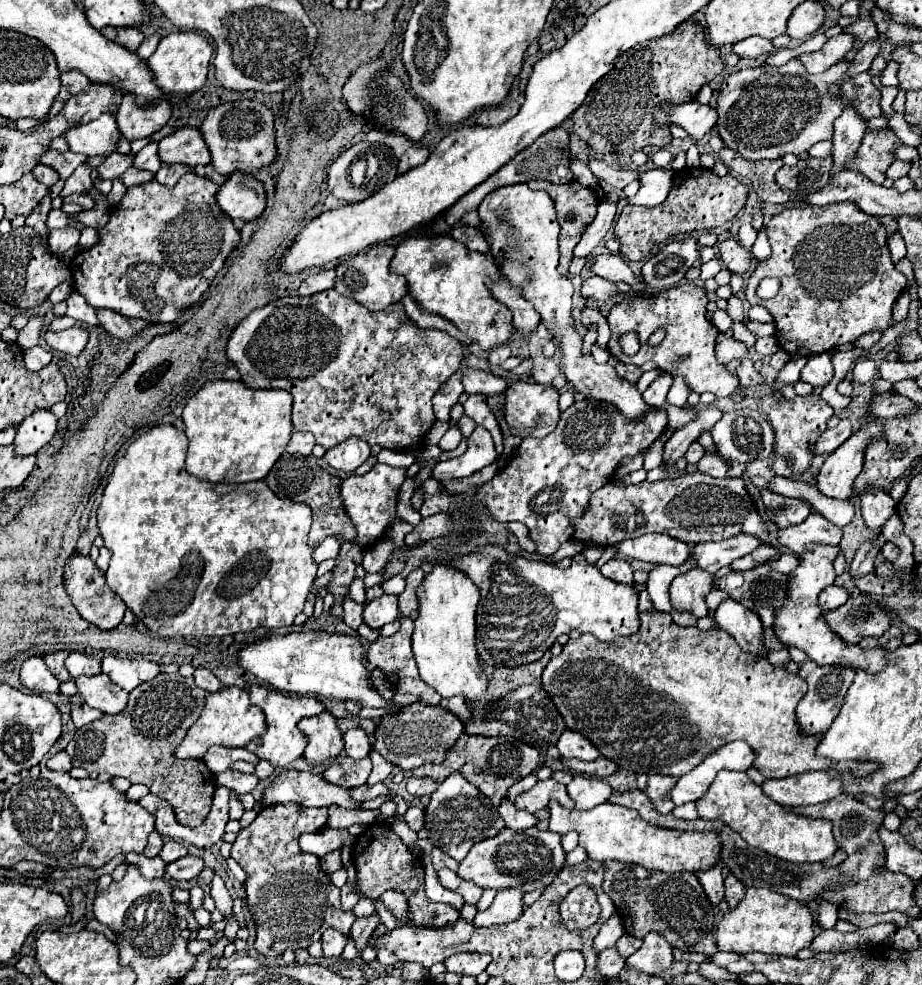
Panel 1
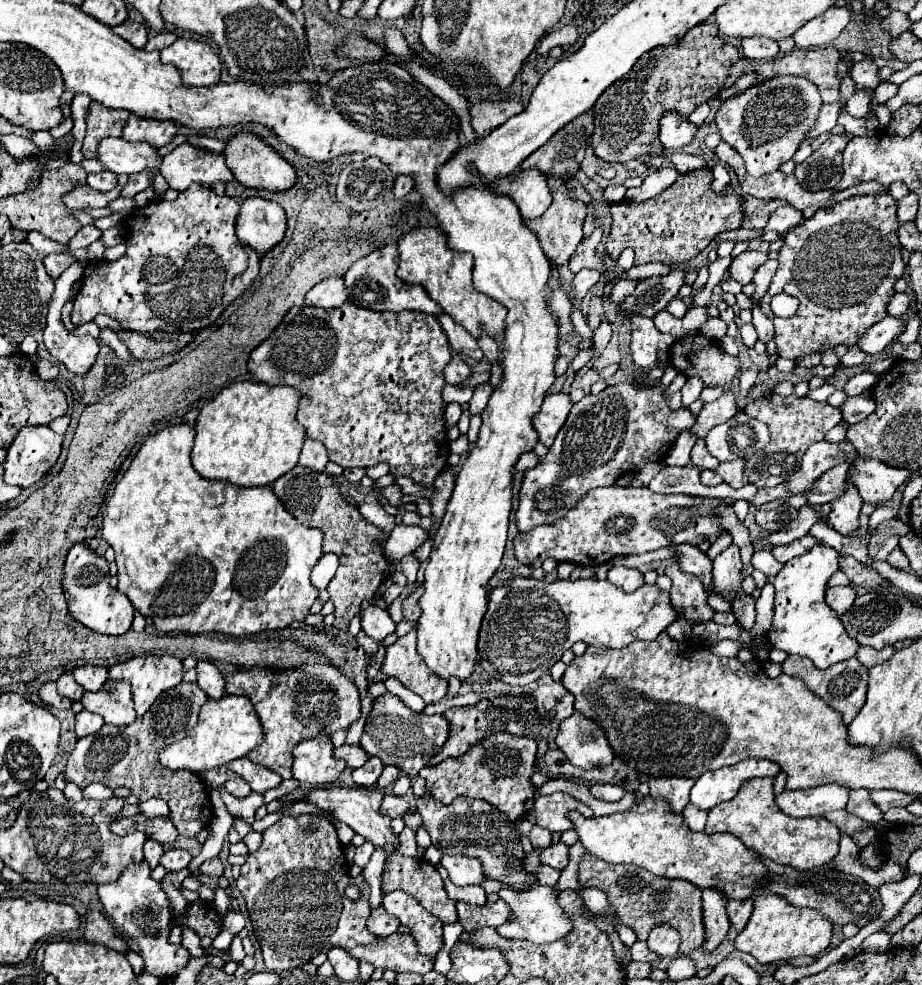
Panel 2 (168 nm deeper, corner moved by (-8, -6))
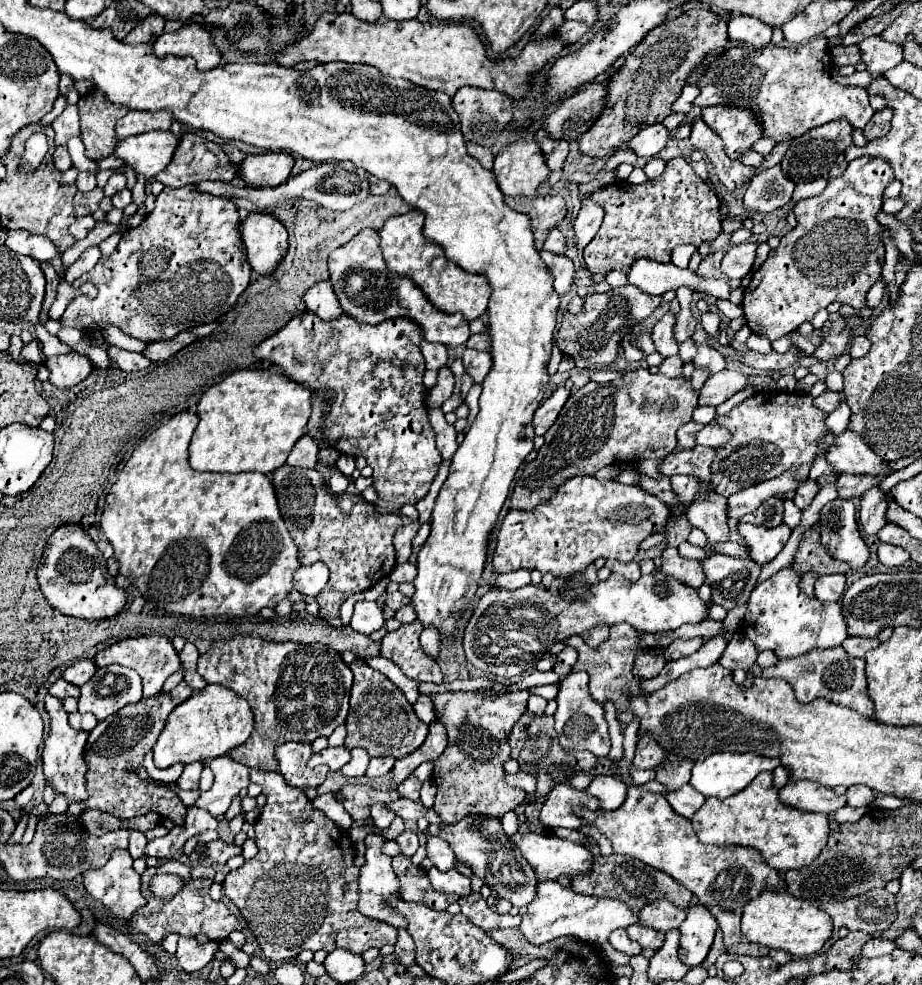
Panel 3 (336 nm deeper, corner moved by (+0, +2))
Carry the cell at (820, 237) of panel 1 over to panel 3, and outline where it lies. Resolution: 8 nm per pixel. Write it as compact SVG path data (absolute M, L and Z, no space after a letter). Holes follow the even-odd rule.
M864 155L850 161L842 175L828 179L828 187L820 195L802 199L794 205L798 225L782 237L778 249L770 251L764 265L752 275L748 289L744 289L742 309L752 333L776 341L796 331L804 321L812 321L812 317L832 301L848 303L854 309L862 309L866 305L866 293L880 279L880 269L884 263L884 245L878 237L882 225L876 221L876 213L882 209L884 187L892 179L894 173L888 161L882 157Z

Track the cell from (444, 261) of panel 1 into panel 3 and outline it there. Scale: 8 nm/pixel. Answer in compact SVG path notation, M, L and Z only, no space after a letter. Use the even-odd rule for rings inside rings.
M418 209L386 219L380 231L380 239L382 239L380 247L388 269L402 277L410 277L438 311L442 313L460 311L464 313L464 317L468 317L468 321L482 317L484 311L488 309L488 299L490 299L488 279L474 277L472 273L464 273L464 269L448 261L440 245L426 241L426 237L422 235L422 225L424 225L424 213Z

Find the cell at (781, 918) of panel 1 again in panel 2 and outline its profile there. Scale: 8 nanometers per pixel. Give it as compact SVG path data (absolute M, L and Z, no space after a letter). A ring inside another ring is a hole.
M760 893L754 897L754 911L750 915L748 925L738 933L734 947L738 951L746 951L752 957L756 957L760 963L774 963L774 961L788 961L800 955L818 957L826 951L832 937L832 923L812 911L812 909L800 909L784 901L784 897L778 897L774 893Z

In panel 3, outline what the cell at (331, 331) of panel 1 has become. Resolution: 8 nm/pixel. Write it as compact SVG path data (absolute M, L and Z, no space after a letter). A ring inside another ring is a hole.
M306 311L300 317L288 321L284 329L254 349L258 359L270 361L282 375L290 377L292 381L304 383L314 391L326 387L336 391L336 399L324 427L328 445L344 455L364 455L368 459L368 465L374 469L372 485L378 493L378 501L374 505L386 513L398 513L402 505L416 505L420 499L424 499L442 463L440 451L436 449L436 435L430 427L428 413L422 403L422 375L426 371L424 357L420 353L422 341L424 335L420 333L420 327L412 325L412 321L406 321L404 317L378 325L366 325L348 315L342 315L336 321L320 321L320 317Z

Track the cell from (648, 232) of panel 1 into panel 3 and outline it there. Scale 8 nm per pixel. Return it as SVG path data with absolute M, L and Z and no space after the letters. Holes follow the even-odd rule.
M678 157L666 163L660 177L632 185L614 181L592 193L592 199L604 209L604 221L598 235L584 249L584 265L592 273L610 273L614 269L628 273L638 259L670 263L670 253L676 245L712 243L720 231L720 199L694 173L686 159Z

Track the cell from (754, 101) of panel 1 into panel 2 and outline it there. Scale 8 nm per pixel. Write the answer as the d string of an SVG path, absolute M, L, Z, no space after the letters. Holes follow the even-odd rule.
M796 75L772 77L726 99L716 111L716 125L722 139L742 155L746 171L752 177L760 177L778 171L782 163L792 159L806 133L816 125L822 105L822 97L812 81Z

